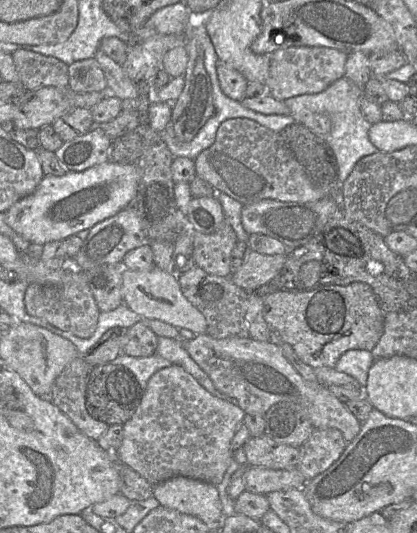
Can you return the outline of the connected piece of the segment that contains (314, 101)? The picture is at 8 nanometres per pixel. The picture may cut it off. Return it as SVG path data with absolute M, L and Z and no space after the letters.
M342 77L320 93L303 94L284 100L284 104L289 109L289 115L295 123L303 124L304 117L313 113L326 114L331 119L331 131L325 140L336 157L340 186L345 182L359 159L378 151L368 137L372 124L366 121L360 112L360 99L362 96L363 90L360 87Z

